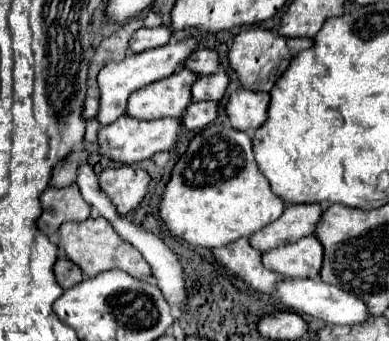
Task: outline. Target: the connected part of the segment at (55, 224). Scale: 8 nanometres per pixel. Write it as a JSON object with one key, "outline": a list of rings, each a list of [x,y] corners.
{"outline":[[[76,185],[58,189],[48,187],[42,197],[42,215],[38,219],[38,227],[58,243],[58,229],[66,221],[86,221],[90,217],[90,205],[82,199],[80,189]]]}

